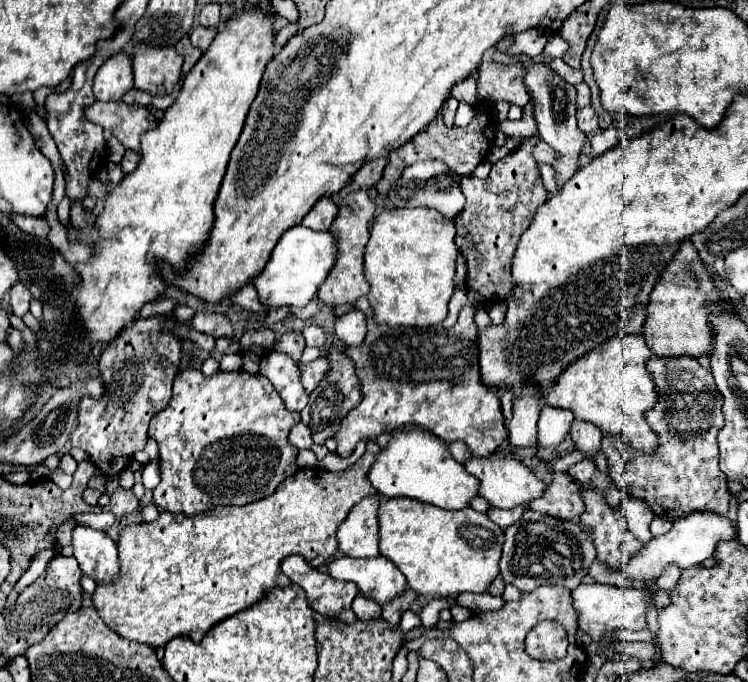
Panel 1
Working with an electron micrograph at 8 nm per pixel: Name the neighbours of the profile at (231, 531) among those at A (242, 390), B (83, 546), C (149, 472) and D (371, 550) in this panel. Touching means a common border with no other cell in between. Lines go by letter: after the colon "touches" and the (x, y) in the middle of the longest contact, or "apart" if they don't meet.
A: touches (229, 505)
B: touches (119, 569)
C: apart
D: touches (349, 514)

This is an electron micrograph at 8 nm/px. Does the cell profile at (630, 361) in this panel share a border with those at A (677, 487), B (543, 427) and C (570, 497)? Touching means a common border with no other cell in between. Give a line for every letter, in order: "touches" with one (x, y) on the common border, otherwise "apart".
A: touches (645, 418)
B: touches (560, 408)
C: apart

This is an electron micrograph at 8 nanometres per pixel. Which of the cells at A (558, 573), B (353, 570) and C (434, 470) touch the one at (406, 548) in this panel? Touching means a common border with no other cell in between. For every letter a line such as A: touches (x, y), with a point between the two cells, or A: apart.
A: touches (501, 553)
B: touches (397, 568)
C: touches (427, 502)

